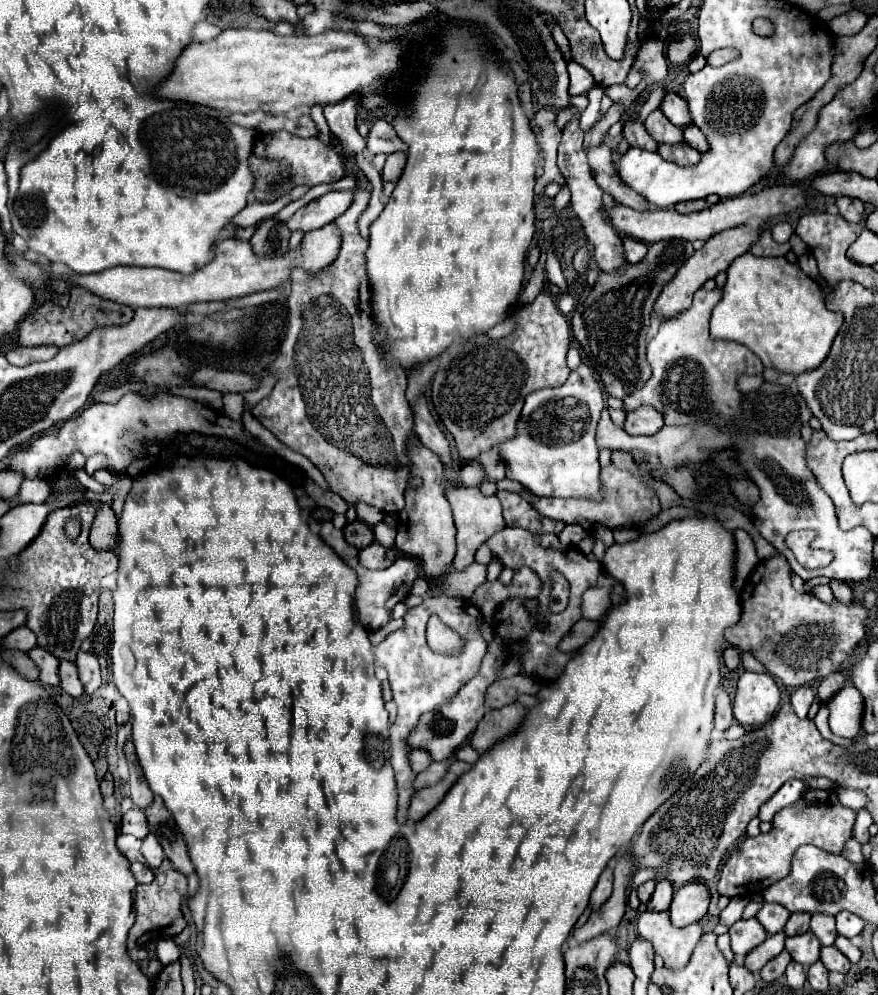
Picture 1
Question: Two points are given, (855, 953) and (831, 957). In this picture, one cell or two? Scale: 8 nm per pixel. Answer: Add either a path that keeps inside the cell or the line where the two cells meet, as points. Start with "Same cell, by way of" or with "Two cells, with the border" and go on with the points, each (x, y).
Two cells, with the border (834, 945), (849, 959), (849, 962), (852, 964)

